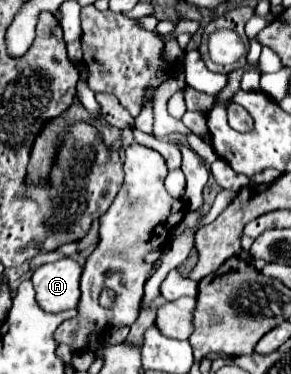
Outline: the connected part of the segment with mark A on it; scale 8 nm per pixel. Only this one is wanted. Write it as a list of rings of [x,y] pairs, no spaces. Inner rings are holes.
[[[72,258],[42,264],[32,272],[36,302],[46,312],[64,312],[78,306],[82,268]]]

